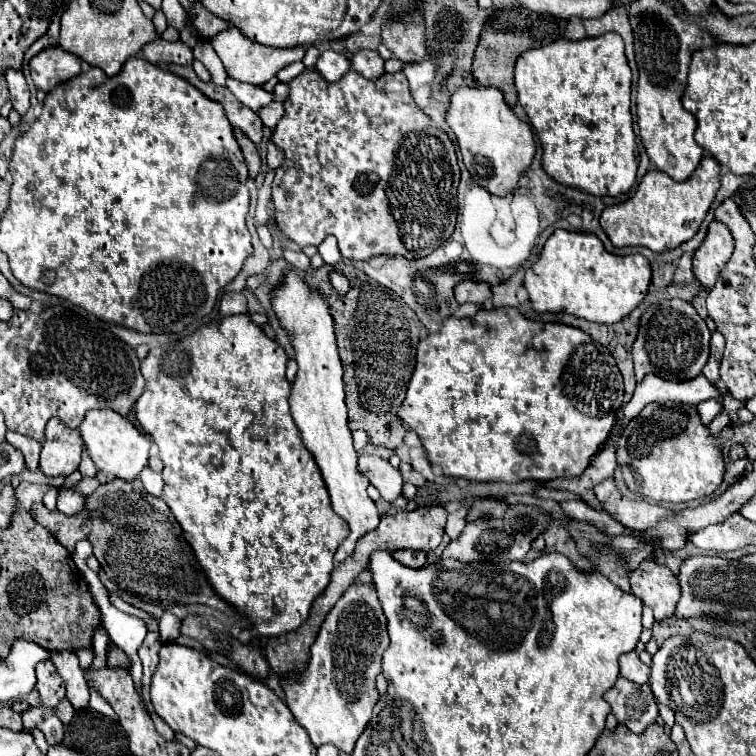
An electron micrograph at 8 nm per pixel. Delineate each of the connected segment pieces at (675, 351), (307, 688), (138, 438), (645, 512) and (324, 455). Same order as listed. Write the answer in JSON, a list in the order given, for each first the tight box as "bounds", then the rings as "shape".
[{"bounds":[631,298,711,382],"shape":[[[671,298],[649,306],[641,316],[639,334],[631,350],[637,382],[641,382],[647,374],[659,374],[661,378],[671,382],[683,382],[699,376],[703,372],[703,366],[707,364],[709,336],[711,332],[705,320],[697,314],[691,302]]]},{"bounds":[281,584,387,752],"shape":[[[351,584],[327,614],[321,632],[311,646],[307,670],[297,674],[297,678],[291,676],[281,682],[287,694],[287,706],[307,730],[315,746],[335,744],[341,752],[353,752],[353,746],[371,720],[371,710],[379,698],[375,676],[381,672],[381,656],[387,646],[387,620],[375,594],[375,586]]]},{"bounds":[79,408,151,480],"shape":[[[109,408],[89,410],[85,414],[85,420],[79,426],[79,432],[81,432],[87,452],[93,458],[99,472],[105,472],[111,478],[135,480],[135,478],[139,478],[139,472],[143,468],[147,468],[151,440],[145,434],[141,434],[125,416],[121,416]]]},{"bounds":[593,476,671,530],"shape":[[[613,476],[599,482],[593,488],[593,492],[595,492],[595,498],[603,504],[603,510],[627,528],[641,528],[643,530],[647,526],[655,526],[657,518],[671,514],[669,510],[665,510],[657,504],[649,504],[643,500],[631,500],[631,498],[623,496],[615,486]]]},{"bounds":[271,272,379,564],"shape":[[[287,272],[283,286],[273,292],[271,300],[281,326],[289,332],[297,350],[299,372],[289,396],[291,416],[301,432],[305,448],[311,452],[321,470],[333,510],[349,524],[351,530],[347,540],[335,552],[335,562],[339,564],[353,554],[357,540],[379,524],[379,512],[367,494],[367,478],[357,472],[357,452],[353,448],[351,430],[347,428],[347,406],[341,380],[343,370],[333,334],[333,318],[329,314],[327,300],[313,292],[295,272]]]}]

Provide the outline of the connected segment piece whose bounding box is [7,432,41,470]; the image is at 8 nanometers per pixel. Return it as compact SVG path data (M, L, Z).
M7 432L7 442L11 446L15 446L17 450L23 452L25 456L25 464L29 470L37 470L39 468L39 452L41 452L41 444L29 436L21 436L17 432Z

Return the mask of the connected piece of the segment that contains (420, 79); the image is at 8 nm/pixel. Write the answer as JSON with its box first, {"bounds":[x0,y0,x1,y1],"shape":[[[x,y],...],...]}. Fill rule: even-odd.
{"bounds":[403,62,435,92],"shape":[[[427,62],[423,64],[403,64],[403,74],[409,82],[409,88],[411,92],[415,92],[419,86],[425,86],[433,80],[433,74],[435,74],[435,64],[433,66],[427,66]]]}

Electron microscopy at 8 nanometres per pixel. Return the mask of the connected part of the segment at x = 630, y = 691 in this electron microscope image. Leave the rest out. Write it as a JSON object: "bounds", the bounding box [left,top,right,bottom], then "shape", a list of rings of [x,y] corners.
{"bounds":[605,678,659,734],"shape":[[[617,678],[615,686],[605,692],[605,700],[611,704],[615,718],[635,734],[643,732],[659,716],[649,684],[639,686],[625,678]]]}

